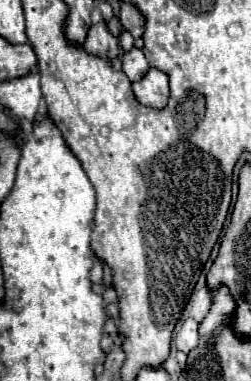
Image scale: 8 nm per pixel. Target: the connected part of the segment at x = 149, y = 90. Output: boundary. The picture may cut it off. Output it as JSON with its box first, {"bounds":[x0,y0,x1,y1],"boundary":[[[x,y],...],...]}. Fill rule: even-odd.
{"bounds":[133,69,169,109],"boundary":[[[149,69],[141,81],[133,83],[133,93],[141,105],[163,109],[169,99],[169,79],[163,71]]]}

